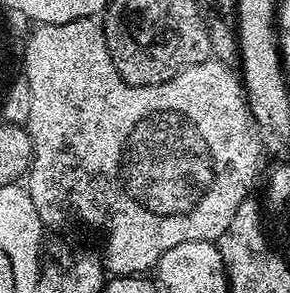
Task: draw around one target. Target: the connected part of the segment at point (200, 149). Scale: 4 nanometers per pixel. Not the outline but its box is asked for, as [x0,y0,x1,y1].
[20,17,264,277]

